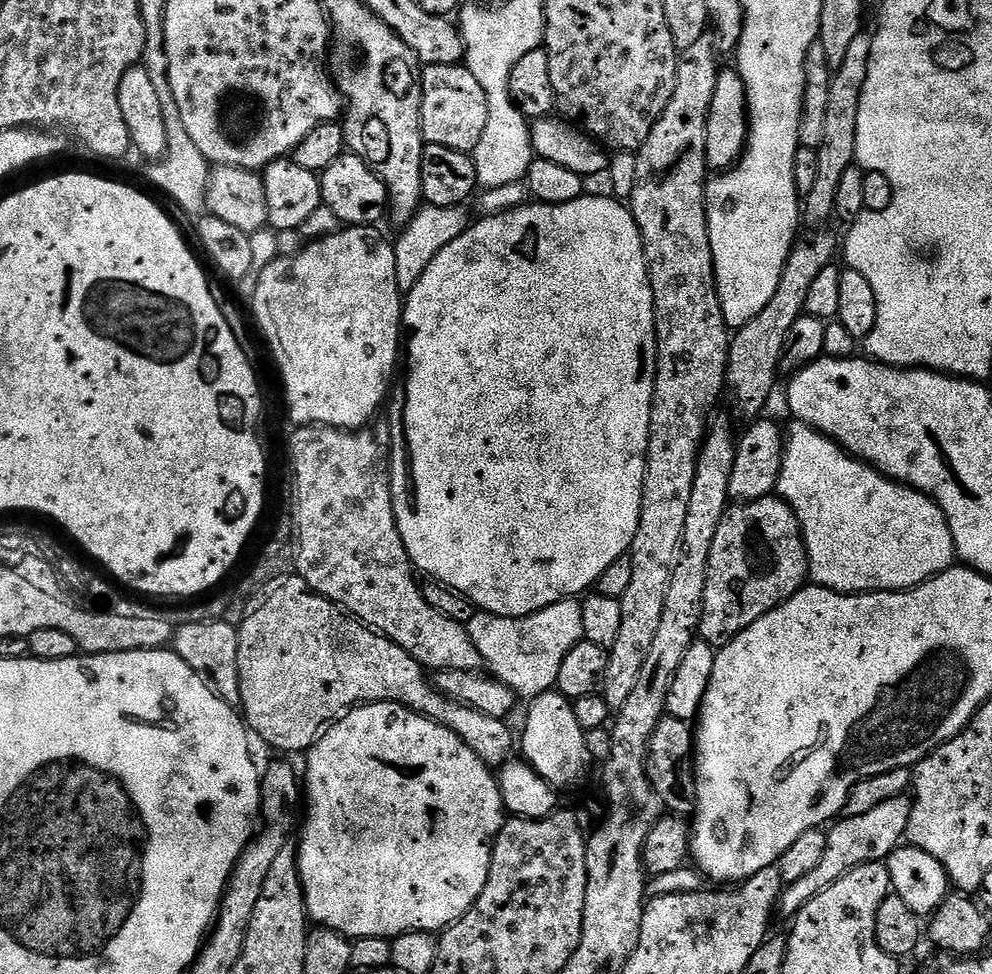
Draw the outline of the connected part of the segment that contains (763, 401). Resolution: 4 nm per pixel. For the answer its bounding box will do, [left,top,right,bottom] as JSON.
[726,230,838,421]

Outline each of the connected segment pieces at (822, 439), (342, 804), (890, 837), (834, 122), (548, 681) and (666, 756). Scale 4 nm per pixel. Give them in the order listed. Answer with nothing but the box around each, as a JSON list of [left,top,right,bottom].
[[776,422,957,594],[296,700,506,938],[779,794,912,918],[802,30,873,226],[466,598,584,698],[648,714,696,818]]

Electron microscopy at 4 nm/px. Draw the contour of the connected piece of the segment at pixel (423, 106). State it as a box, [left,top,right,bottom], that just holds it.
[420,64,488,154]

